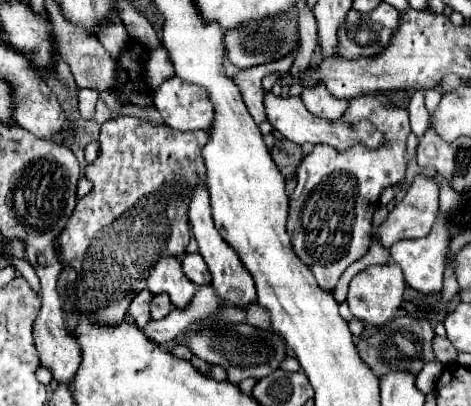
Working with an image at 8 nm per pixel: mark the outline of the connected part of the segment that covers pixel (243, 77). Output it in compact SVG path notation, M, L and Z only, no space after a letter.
M300 44L283 58L258 65L258 67L250 67L250 69L240 71L238 75L232 77L232 79L236 79L238 89L240 89L240 93L242 93L242 99L244 99L244 103L246 103L252 119L254 119L258 125L260 125L262 121L266 121L262 79L273 72L286 73L292 66L299 49Z

